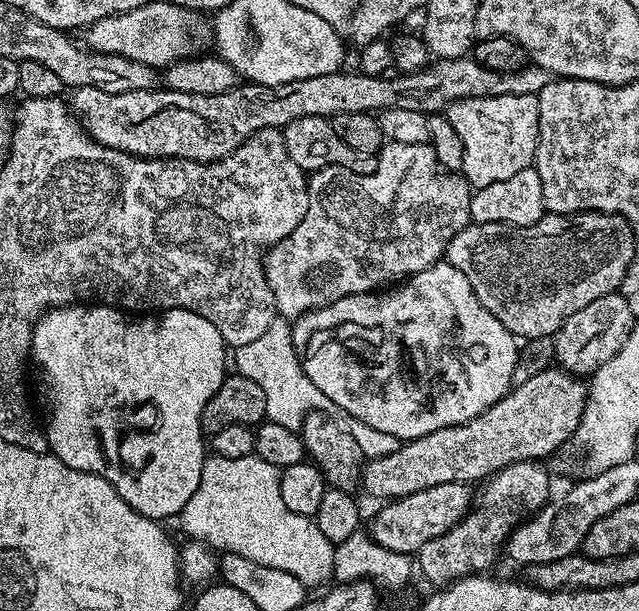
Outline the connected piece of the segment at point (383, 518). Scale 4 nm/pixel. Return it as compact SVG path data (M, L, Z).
M450 482L449 484L433 484L433 488L421 488L421 492L413 492L404 498L397 498L388 501L375 514L375 519L371 522L371 530L369 529L369 537L381 548L385 548L389 552L397 552L408 556L418 555L419 549L425 544L429 544L429 540L433 540L437 536L445 536L445 532L449 532L454 526L458 526L459 521L471 511L473 505L473 490L470 485L461 482Z

